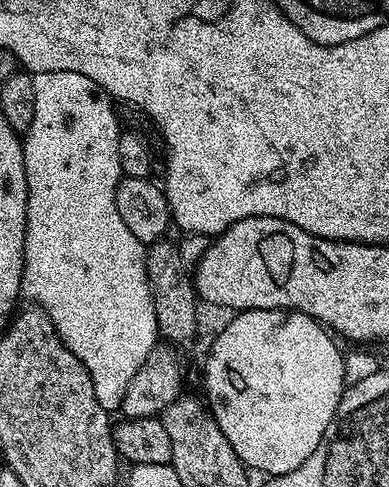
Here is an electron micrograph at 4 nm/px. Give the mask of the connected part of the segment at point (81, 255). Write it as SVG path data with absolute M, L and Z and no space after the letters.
M72 68L59 70L45 70L32 76L34 82L34 122L28 127L23 137L24 165L26 166L26 186L28 187L28 205L26 206L26 238L24 239L24 269L22 270L22 282L20 291L25 301L31 302L35 307L42 309L54 322L57 334L62 342L76 357L86 366L94 384L94 394L102 408L109 412L119 409L122 398L125 396L126 386L130 386L130 378L146 362L146 354L150 354L152 348L157 347L158 333L156 330L156 311L152 301L152 291L148 285L148 271L146 270L145 245L141 244L134 234L130 234L126 222L122 222L122 214L118 214L116 205L116 188L120 185L122 173L120 159L118 158L118 138L122 131L120 120L116 117L117 105L113 97L101 90L98 82L94 82L91 76L78 74Z

